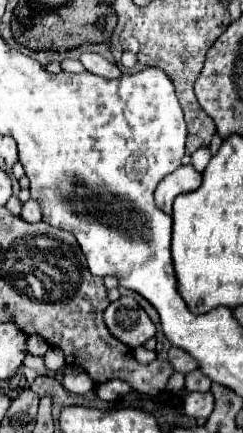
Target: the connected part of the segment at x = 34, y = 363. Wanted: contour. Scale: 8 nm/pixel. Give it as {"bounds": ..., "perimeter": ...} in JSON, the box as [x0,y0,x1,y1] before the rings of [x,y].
{"bounds":[23,355,47,375],"perimeter":[[[27,355],[27,357],[23,359],[23,365],[25,365],[27,369],[33,369],[33,371],[41,373],[41,375],[45,375],[45,373],[47,373],[47,367],[45,367],[45,361],[43,361],[43,357]]]}

